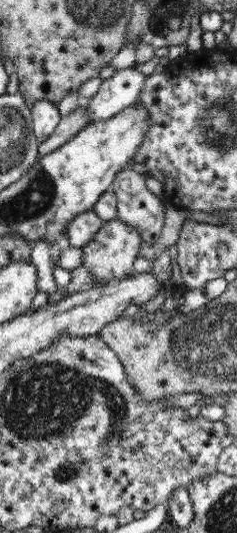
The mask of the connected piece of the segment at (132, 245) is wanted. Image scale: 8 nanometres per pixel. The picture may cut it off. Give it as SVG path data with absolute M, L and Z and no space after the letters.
M114 219L104 222L104 225L100 227L100 231L94 235L94 241L81 248L82 266L88 269L94 282L122 280L133 269L141 243L142 236L138 234L138 230L124 224L122 220Z

